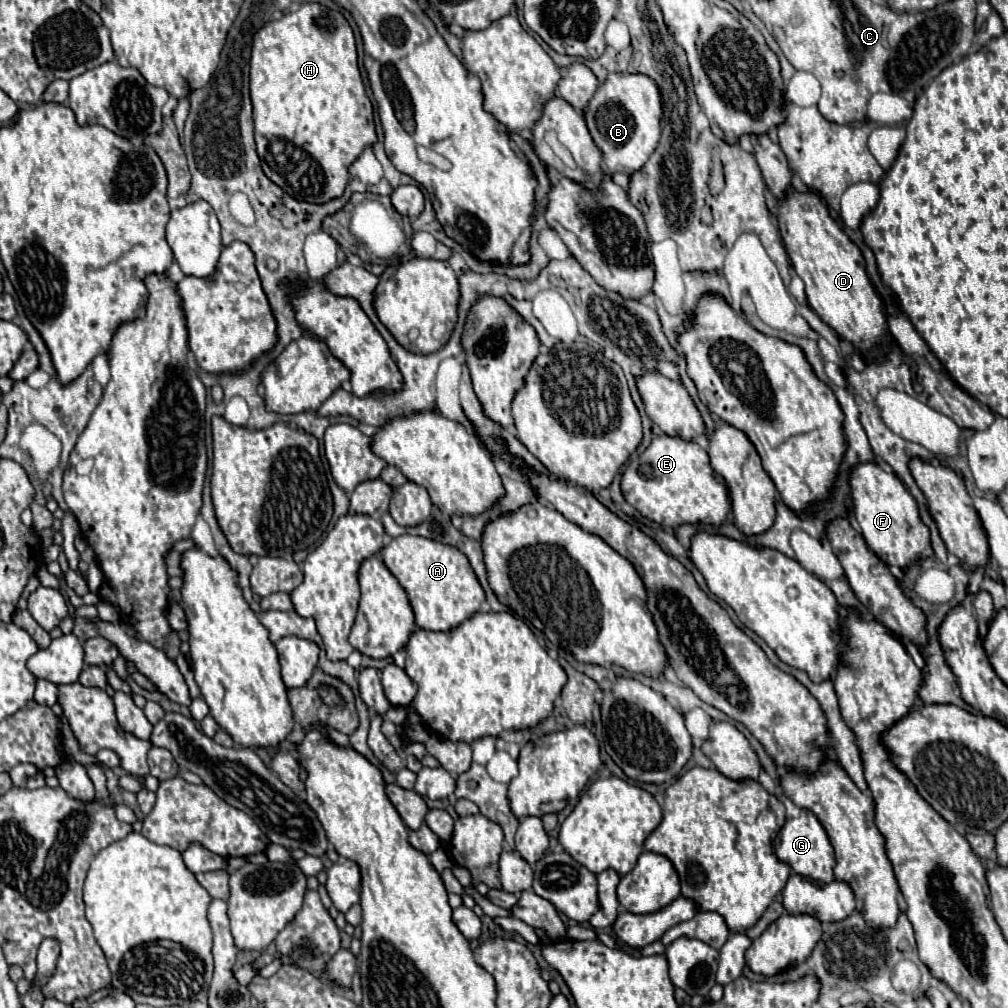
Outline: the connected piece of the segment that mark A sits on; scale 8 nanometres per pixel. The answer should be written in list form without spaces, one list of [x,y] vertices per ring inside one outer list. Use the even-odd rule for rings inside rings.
[[[400,535],[380,551],[380,557],[408,593],[416,625],[420,629],[452,631],[466,619],[472,619],[486,599],[484,589],[466,555],[450,545],[434,543],[424,537]]]

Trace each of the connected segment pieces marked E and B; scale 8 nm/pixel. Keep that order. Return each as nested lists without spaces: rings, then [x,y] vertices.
[[[654,435],[650,447],[632,459],[622,475],[624,499],[646,519],[662,527],[680,527],[684,523],[708,523],[720,527],[732,511],[728,487],[710,467],[708,453],[694,441]]]
[[[612,73],[598,87],[592,101],[586,105],[584,117],[594,143],[604,155],[604,163],[608,171],[632,175],[646,165],[646,161],[658,147],[660,133],[662,133],[660,91],[656,83],[646,75]]]

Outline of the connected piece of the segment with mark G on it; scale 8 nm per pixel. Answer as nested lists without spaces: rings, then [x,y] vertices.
[[[802,809],[802,813],[796,819],[786,821],[782,827],[778,841],[776,841],[776,855],[782,863],[790,865],[794,873],[820,883],[832,883],[834,881],[834,849],[828,841],[828,835],[822,827],[822,823],[816,819],[816,815],[808,809]]]

